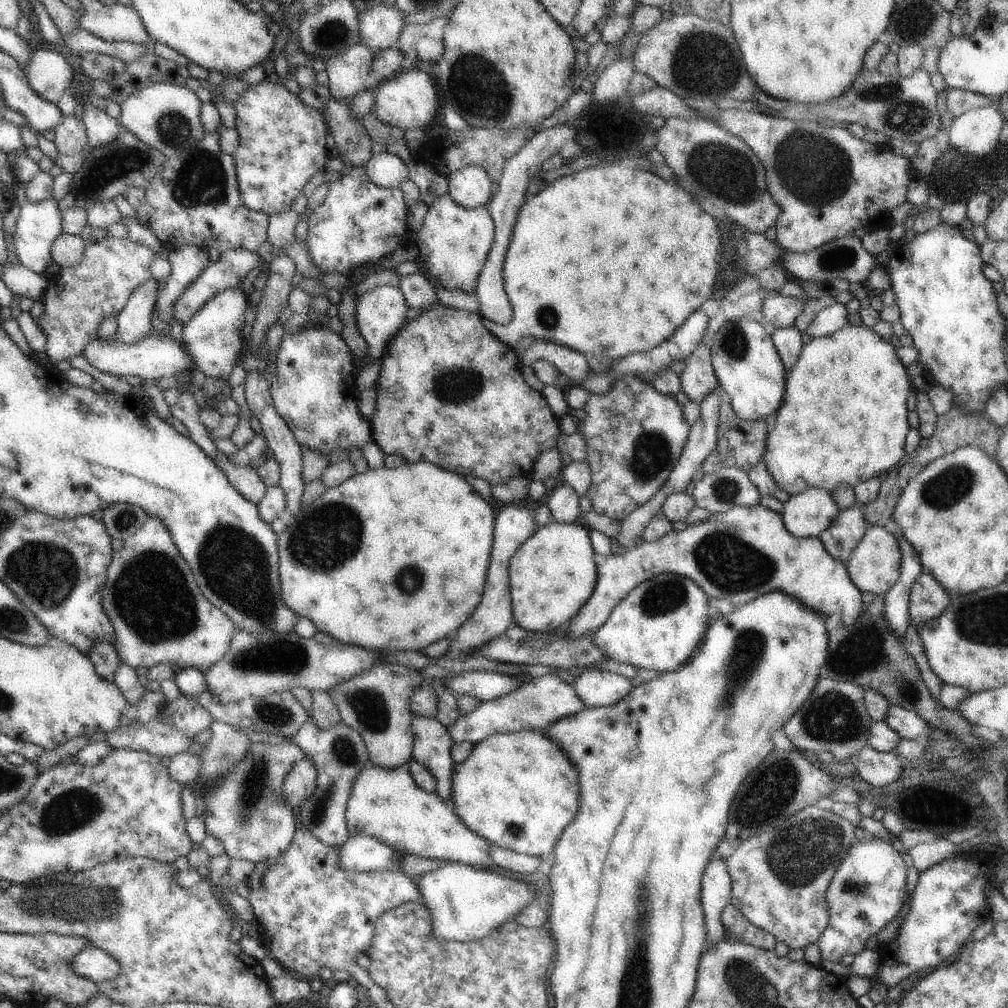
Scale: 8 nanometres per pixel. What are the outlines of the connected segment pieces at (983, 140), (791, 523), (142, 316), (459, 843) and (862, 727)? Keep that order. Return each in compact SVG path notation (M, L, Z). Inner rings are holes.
M996 106L972 109L954 118L949 133L949 144L963 147L974 156L992 154L1000 143L1004 116Z
M821 488L805 490L783 505L781 515L786 530L803 539L819 538L841 511L832 494Z
M150 278L132 293L126 308L121 310L117 318L115 340L133 345L150 334L150 320L154 301L157 299L158 286L158 281Z
M409 762L395 769L372 763L366 765L354 779L345 817L350 837L366 835L404 855L454 861L478 868L492 866L489 840L470 830L448 802L418 787L410 774Z
M820 678L807 701L783 726L795 748L813 753L830 752L834 761L847 764L854 752L867 746L868 729L873 723L863 699L864 688L857 684Z

